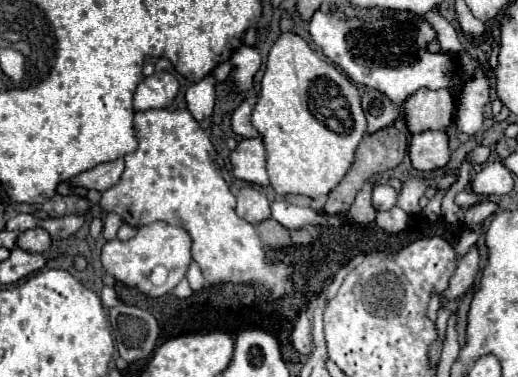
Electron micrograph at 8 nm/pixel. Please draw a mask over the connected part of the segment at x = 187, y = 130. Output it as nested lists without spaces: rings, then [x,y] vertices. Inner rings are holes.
[[[150,109],[136,113],[134,127],[138,135],[138,149],[124,157],[126,169],[122,181],[114,189],[106,189],[100,197],[100,207],[104,211],[116,211],[130,225],[148,225],[154,221],[166,221],[170,225],[182,225],[192,237],[192,259],[200,265],[206,281],[210,285],[218,283],[260,283],[274,297],[284,297],[292,289],[292,267],[282,261],[268,261],[264,245],[256,233],[256,227],[236,215],[236,197],[232,195],[228,183],[224,181],[220,167],[216,163],[216,151],[210,143],[206,131],[190,115],[188,109],[168,111],[168,109]]]

